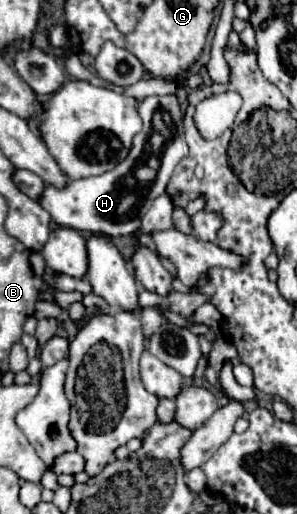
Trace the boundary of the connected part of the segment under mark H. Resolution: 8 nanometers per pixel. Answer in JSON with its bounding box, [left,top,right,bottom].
[39,94,187,236]

